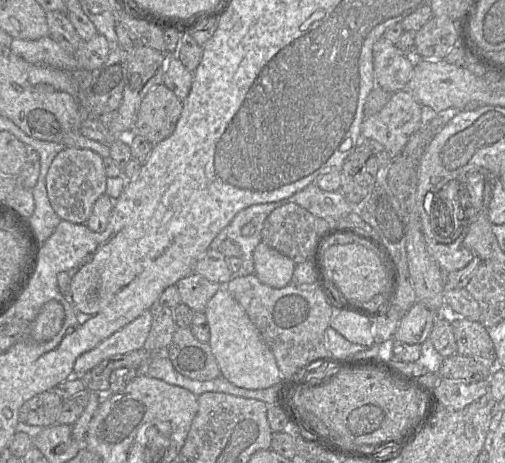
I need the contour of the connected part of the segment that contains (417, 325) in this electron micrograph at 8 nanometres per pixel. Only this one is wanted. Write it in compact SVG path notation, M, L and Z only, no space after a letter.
M416 302L400 319L392 337L394 342L421 345L429 338L437 314Z

